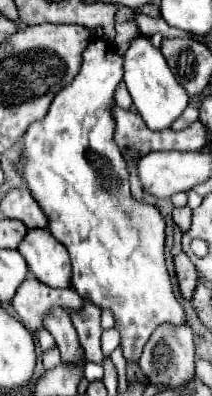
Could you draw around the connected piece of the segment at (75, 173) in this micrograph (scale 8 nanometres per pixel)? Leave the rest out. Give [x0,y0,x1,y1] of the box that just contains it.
[19,38,185,362]

